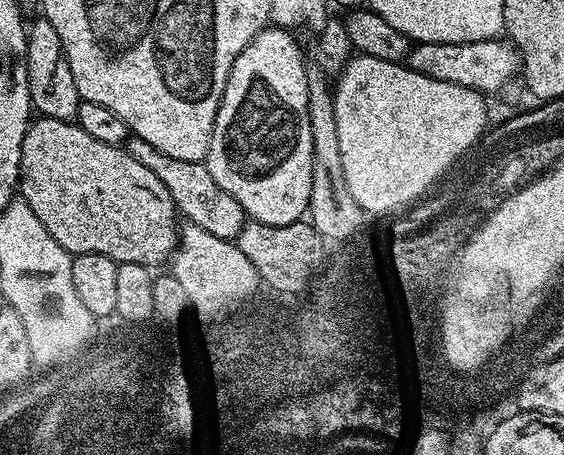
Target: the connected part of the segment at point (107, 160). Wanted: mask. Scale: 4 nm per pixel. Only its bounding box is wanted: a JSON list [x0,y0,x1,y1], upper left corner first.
[18,116,178,267]

